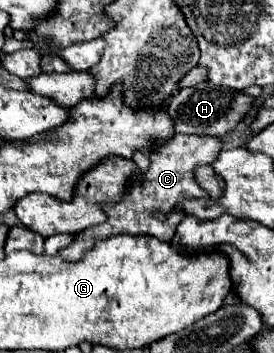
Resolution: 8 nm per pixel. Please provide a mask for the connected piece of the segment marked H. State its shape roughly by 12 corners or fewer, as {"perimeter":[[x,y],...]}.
{"perimeter":[[212,83],[182,87],[166,111],[174,133],[220,137],[252,97]]}

